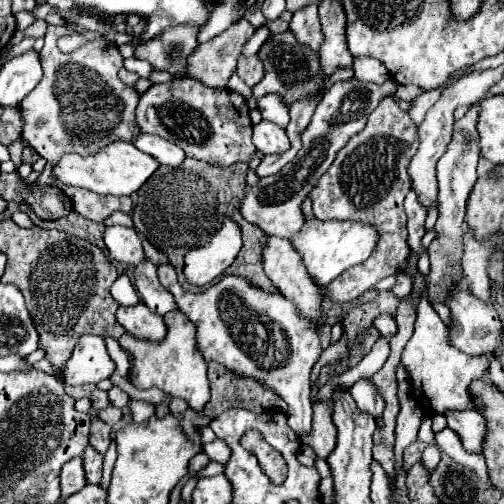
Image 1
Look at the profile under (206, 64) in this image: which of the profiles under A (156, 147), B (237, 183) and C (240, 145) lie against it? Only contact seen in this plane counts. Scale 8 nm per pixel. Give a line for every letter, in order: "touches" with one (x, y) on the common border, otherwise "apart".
A: apart
B: apart
C: touches (205, 83)

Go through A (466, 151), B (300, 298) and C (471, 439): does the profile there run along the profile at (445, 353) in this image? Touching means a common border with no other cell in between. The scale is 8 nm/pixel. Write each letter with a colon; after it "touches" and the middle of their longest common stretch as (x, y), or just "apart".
A: touches (428, 294)
B: apart
C: touches (458, 409)

